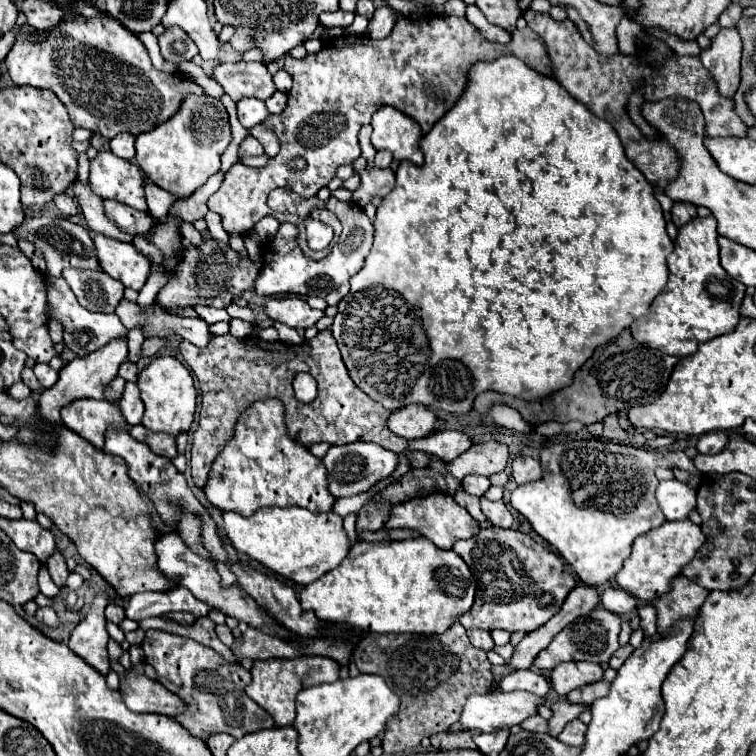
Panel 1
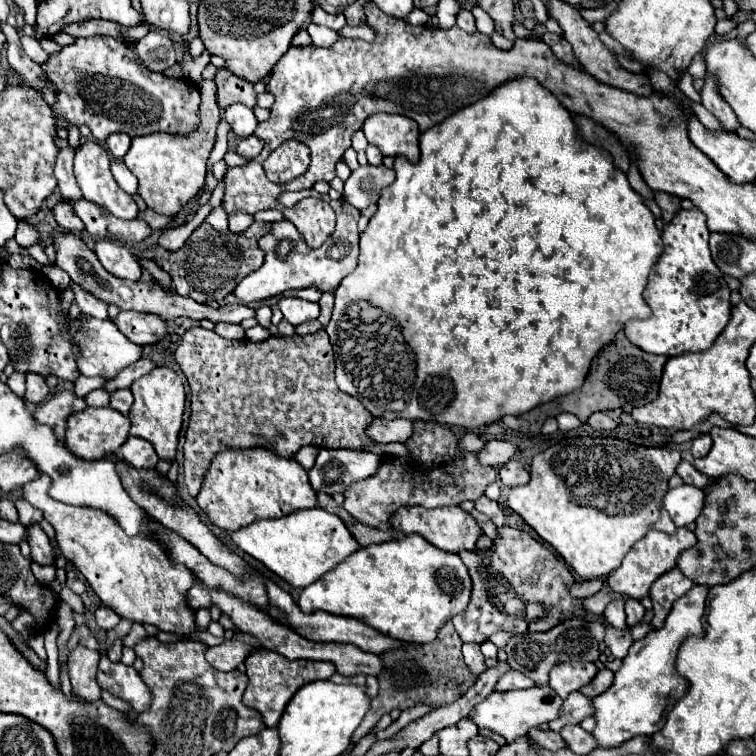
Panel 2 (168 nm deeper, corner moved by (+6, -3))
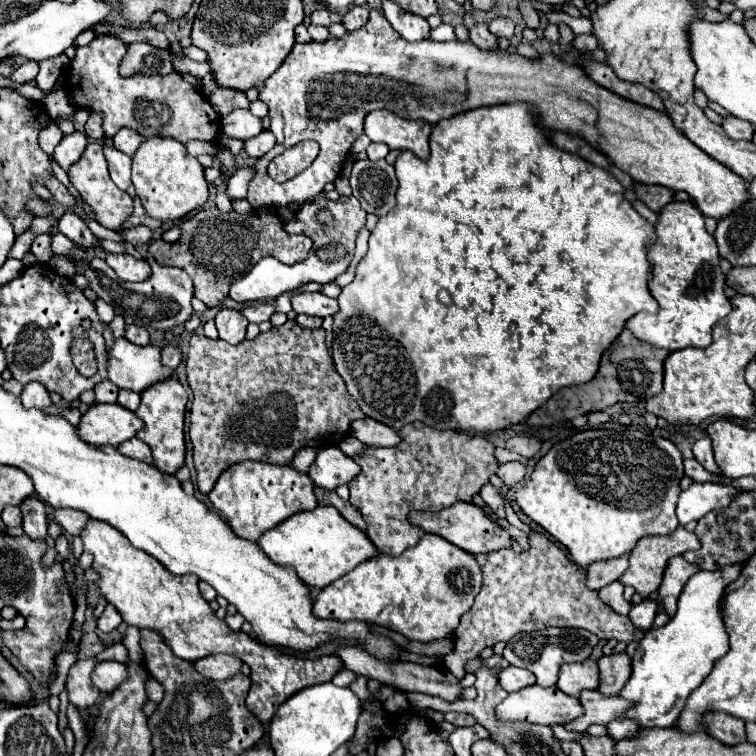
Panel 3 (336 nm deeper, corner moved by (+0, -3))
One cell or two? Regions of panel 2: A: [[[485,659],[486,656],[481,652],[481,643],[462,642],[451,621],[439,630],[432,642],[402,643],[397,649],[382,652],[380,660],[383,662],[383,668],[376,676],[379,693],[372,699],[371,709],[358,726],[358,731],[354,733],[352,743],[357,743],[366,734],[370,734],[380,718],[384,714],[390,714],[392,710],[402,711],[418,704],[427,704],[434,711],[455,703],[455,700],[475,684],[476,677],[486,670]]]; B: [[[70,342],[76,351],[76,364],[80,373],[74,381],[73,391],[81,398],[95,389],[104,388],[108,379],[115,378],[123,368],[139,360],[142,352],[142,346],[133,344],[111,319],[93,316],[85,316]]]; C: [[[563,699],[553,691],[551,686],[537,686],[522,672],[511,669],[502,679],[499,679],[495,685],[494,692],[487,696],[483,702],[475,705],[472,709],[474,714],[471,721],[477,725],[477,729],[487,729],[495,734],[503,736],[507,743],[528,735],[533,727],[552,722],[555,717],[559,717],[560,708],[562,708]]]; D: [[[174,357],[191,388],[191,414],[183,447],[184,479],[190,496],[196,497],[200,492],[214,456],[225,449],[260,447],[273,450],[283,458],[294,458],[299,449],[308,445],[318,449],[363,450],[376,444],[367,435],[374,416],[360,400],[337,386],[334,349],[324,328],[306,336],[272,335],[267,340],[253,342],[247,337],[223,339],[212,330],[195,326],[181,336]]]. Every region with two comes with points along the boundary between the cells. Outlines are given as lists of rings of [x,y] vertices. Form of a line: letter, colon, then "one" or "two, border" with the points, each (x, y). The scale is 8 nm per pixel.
A: two, border (464, 643), (461, 646), (462, 659), (476, 676)
B: two, border (80, 374), (100, 375), (107, 379)
C: two, border (536, 685), (522, 689), (494, 691)
D: one

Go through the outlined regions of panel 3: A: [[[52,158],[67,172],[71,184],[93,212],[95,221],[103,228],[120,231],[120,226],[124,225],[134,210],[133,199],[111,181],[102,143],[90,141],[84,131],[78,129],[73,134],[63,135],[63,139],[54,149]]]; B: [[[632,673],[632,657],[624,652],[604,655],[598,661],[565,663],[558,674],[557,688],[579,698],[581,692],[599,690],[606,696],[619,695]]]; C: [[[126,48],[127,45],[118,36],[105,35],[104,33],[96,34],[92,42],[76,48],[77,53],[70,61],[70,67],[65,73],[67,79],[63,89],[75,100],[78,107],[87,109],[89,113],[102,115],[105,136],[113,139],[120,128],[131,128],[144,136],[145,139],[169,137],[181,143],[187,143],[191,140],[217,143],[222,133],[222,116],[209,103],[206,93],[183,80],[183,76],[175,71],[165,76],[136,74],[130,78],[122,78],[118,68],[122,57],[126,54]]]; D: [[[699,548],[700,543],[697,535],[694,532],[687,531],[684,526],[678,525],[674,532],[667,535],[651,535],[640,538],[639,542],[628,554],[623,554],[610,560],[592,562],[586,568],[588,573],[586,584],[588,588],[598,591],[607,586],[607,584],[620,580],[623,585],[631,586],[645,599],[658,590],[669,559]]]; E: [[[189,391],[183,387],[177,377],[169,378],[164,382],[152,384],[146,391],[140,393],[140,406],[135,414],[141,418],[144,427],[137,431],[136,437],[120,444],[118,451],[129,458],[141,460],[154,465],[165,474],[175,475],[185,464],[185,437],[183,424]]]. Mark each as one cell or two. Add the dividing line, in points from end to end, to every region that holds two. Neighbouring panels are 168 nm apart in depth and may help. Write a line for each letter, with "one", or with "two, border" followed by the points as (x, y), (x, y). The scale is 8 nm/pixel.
A: two, border (90, 141), (82, 154), (66, 171)
B: two, border (597, 661), (599, 671), (598, 689)
C: one
D: two, border (628, 554), (628, 565), (619, 579)
E: two, border (136, 436), (149, 448), (152, 464)

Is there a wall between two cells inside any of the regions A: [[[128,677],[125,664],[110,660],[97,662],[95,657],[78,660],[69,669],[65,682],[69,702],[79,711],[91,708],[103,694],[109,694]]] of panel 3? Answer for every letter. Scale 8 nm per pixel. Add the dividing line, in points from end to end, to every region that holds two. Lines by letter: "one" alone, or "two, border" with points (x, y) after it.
A: two, border (98, 662), (92, 669), (89, 677), (90, 681), (102, 694)

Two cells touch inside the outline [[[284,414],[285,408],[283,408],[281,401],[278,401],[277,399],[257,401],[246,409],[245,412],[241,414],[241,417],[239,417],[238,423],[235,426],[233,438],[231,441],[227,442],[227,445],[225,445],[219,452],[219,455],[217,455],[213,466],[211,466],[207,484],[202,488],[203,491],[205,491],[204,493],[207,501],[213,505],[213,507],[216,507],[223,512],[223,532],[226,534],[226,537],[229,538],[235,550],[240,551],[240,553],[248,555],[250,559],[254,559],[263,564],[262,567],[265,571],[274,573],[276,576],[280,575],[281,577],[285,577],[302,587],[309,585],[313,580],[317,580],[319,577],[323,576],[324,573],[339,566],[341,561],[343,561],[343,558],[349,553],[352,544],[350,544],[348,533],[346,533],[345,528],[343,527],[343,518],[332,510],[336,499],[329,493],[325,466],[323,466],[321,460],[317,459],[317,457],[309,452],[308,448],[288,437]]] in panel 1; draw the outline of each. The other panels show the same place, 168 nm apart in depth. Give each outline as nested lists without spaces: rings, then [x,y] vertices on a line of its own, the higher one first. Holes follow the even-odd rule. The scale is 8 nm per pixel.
[[[277,399],[257,401],[241,414],[233,438],[217,455],[211,466],[207,484],[202,487],[207,501],[213,507],[222,512],[231,511],[248,518],[262,507],[297,506],[304,507],[314,514],[332,511],[336,499],[329,493],[325,466],[308,448],[288,437],[284,414],[285,408]]]
[[[262,507],[249,518],[235,512],[223,512],[223,532],[229,538],[235,550],[248,555],[250,559],[263,564],[263,569],[295,582],[300,587],[309,585],[319,579],[324,573],[339,566],[343,558],[349,553],[350,544],[348,533],[343,527],[343,518],[335,511],[327,513],[311,513],[304,507]]]

